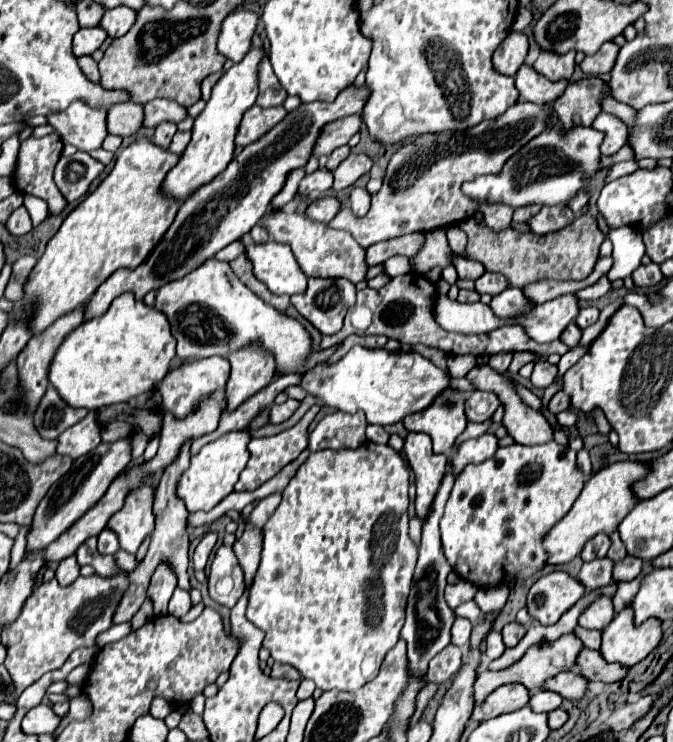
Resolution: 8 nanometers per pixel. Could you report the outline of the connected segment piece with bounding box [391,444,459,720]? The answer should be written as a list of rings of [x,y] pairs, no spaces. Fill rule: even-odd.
[[[455,444],[449,456],[449,464],[447,464],[447,472],[441,480],[441,486],[435,494],[435,500],[431,504],[431,510],[427,514],[427,518],[423,520],[423,536],[421,536],[421,546],[419,546],[419,560],[417,560],[417,568],[415,568],[415,576],[413,576],[413,584],[411,584],[411,592],[409,592],[409,602],[407,602],[407,620],[405,626],[401,630],[401,636],[407,640],[407,652],[409,652],[409,666],[413,668],[413,680],[409,682],[409,688],[405,688],[405,696],[401,696],[401,700],[397,700],[397,708],[395,714],[391,716],[391,720],[407,720],[409,712],[413,712],[413,700],[417,696],[417,692],[425,686],[423,674],[427,672],[427,664],[429,660],[443,650],[449,642],[451,642],[451,624],[455,620],[453,610],[449,608],[449,604],[445,602],[443,596],[443,588],[447,584],[447,574],[453,570],[449,568],[449,562],[445,560],[443,548],[441,548],[441,538],[439,538],[439,520],[443,516],[443,506],[451,494],[453,482],[455,482],[455,474],[453,474],[453,466],[451,460],[457,456],[459,446]]]

